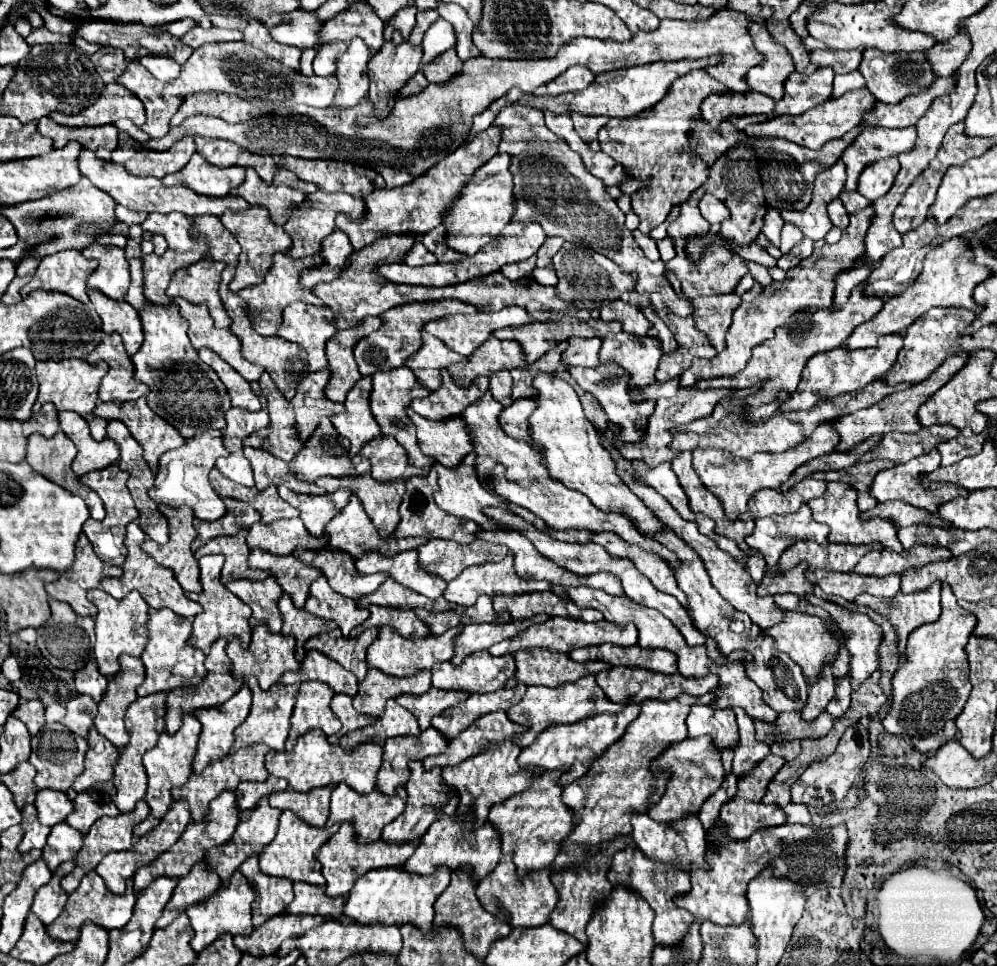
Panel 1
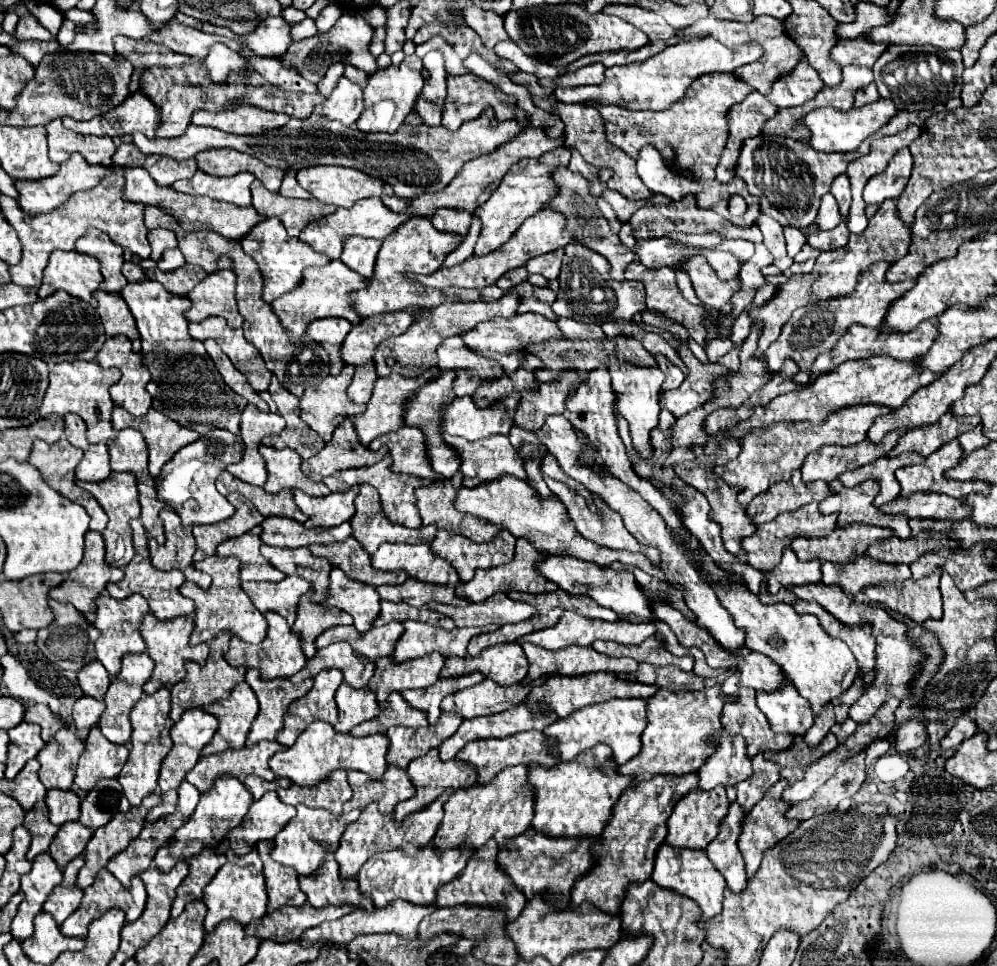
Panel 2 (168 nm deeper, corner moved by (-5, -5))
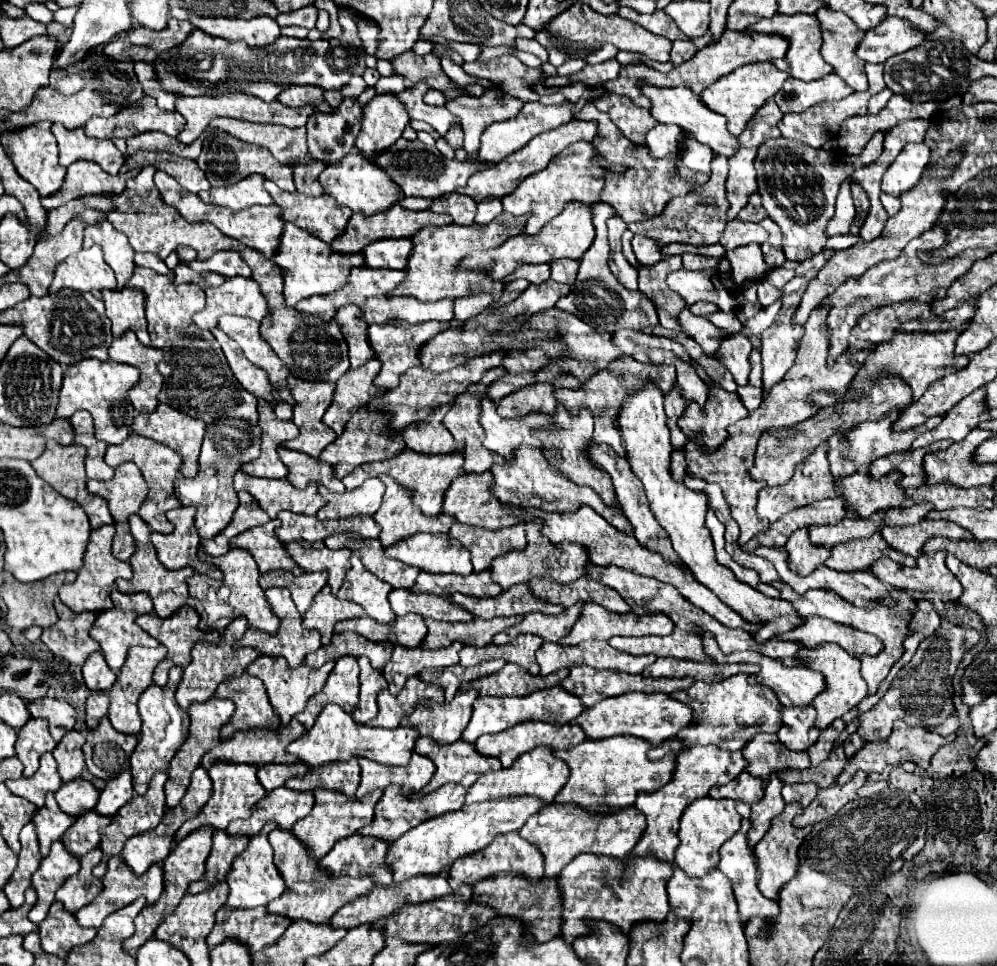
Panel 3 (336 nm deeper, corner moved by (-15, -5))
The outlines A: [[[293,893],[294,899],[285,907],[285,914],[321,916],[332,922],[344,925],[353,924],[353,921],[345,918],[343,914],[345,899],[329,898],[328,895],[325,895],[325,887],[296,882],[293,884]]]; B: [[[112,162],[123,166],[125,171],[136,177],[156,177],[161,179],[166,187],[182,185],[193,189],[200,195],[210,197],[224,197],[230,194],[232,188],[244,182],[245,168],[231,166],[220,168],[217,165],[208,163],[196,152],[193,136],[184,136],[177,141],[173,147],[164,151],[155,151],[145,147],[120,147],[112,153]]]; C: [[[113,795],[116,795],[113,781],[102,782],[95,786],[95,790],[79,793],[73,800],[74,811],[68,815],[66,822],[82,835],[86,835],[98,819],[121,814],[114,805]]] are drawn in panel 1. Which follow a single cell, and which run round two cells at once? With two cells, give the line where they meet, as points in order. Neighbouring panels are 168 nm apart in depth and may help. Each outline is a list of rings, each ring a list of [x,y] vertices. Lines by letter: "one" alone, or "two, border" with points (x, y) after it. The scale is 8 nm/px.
A: one
B: two, border (195, 152), (182, 168), (175, 172), (168, 172), (160, 178)
C: one

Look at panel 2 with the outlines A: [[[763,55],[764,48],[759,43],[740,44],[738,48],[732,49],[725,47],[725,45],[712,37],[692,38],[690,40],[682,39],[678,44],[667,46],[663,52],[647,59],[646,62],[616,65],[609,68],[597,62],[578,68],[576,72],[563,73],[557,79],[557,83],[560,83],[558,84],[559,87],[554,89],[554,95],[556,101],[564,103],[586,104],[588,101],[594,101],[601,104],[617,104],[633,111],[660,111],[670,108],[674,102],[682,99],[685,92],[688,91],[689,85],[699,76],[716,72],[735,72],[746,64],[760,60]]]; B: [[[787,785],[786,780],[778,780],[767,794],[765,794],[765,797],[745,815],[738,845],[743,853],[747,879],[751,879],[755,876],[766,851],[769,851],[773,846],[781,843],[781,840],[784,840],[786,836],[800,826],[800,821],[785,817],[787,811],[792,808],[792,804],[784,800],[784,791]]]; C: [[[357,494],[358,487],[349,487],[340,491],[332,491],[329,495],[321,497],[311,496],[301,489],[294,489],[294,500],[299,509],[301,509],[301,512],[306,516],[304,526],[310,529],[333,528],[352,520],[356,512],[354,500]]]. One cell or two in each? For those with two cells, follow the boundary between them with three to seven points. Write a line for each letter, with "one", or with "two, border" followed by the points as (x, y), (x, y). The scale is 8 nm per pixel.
A: two, border (606, 68), (600, 83), (559, 87)
B: one
C: one

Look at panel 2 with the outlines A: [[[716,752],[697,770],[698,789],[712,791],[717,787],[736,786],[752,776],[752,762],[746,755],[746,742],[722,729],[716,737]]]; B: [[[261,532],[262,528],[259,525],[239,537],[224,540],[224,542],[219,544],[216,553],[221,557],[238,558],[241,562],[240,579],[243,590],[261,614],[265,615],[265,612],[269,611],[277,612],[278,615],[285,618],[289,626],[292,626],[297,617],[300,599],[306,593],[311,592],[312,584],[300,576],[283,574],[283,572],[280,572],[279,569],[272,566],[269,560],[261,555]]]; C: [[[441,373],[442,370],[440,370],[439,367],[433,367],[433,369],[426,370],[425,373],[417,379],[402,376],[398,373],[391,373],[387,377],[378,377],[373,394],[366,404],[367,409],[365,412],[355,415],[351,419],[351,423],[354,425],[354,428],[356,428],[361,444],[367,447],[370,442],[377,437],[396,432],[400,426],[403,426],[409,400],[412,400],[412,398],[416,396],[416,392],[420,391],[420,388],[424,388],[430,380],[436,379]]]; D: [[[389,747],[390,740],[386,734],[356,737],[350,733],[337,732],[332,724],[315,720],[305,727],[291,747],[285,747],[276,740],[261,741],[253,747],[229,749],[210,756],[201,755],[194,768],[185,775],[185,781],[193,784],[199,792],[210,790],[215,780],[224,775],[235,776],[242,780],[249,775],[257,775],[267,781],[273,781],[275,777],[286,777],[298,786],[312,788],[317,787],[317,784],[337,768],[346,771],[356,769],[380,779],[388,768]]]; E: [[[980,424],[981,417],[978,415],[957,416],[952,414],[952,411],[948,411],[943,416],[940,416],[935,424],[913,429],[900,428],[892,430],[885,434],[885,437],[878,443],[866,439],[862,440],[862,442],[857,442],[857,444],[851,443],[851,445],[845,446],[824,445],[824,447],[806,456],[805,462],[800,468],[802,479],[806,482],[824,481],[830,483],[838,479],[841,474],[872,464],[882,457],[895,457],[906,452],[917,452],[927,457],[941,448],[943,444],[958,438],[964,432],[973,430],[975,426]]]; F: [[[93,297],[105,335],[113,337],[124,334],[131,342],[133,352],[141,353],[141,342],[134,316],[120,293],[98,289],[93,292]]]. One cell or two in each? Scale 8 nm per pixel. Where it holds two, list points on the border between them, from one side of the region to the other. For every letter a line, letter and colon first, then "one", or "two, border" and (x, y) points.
A: one
B: two, border (286, 576), (279, 581), (247, 580), (242, 582)
C: one
D: two, border (286, 748), (279, 750), (267, 762), (276, 776)
E: two, border (907, 429), (896, 442), (888, 456)
F: one

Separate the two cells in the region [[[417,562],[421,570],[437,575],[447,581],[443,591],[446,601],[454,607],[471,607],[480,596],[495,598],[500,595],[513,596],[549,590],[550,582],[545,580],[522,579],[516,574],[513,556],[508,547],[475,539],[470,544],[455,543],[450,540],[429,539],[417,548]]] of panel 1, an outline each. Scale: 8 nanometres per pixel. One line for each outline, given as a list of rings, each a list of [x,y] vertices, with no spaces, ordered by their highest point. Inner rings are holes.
[[[478,538],[470,544],[462,545],[450,540],[429,539],[427,543],[420,544],[420,547],[417,548],[417,562],[425,573],[437,575],[444,581],[449,582],[471,565],[482,565],[486,562],[496,563],[504,560],[508,552],[508,547],[504,545],[494,544]]]
[[[508,552],[504,560],[500,562],[486,562],[482,565],[471,565],[464,569],[455,579],[447,582],[443,596],[454,607],[471,607],[471,605],[477,603],[477,599],[480,596],[487,595],[489,598],[495,598],[500,595],[513,596],[542,592],[549,590],[550,584],[550,582],[545,580],[530,580],[518,577],[513,565],[513,556]]]

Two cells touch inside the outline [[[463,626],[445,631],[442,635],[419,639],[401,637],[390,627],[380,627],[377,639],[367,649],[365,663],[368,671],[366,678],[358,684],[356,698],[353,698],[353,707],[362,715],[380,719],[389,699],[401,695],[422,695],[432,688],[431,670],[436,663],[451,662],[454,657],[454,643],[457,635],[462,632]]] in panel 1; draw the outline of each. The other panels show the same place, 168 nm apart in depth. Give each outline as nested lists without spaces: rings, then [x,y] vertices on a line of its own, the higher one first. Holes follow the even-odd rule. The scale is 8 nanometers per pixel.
[[[463,626],[445,631],[442,635],[419,639],[401,637],[390,627],[380,627],[377,631],[377,639],[367,649],[365,663],[369,670],[378,670],[381,674],[393,676],[393,678],[411,678],[419,672],[431,672],[436,663],[451,662],[454,657],[454,643],[457,635],[462,632]]]
[[[368,670],[366,678],[358,684],[353,707],[362,715],[380,719],[389,699],[401,695],[422,695],[432,688],[431,672],[419,672],[411,678],[393,678],[378,670]]]

